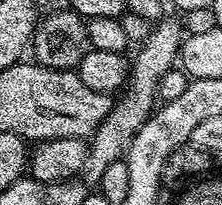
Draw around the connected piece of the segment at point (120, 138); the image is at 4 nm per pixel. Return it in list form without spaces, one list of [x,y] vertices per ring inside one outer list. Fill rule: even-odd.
[[[159,20],[151,28],[150,37],[137,50],[139,51],[138,58],[136,56],[133,58],[132,72],[124,92],[117,98],[110,114],[89,138],[84,177],[87,177],[90,183],[97,183],[100,175],[104,175],[104,167],[108,167],[108,163],[119,160],[125,154],[126,147],[136,135],[138,128],[150,118],[150,114],[156,108],[160,79],[169,69],[175,68],[176,62],[179,60],[184,29],[179,22],[177,25],[174,21],[166,20]]]

